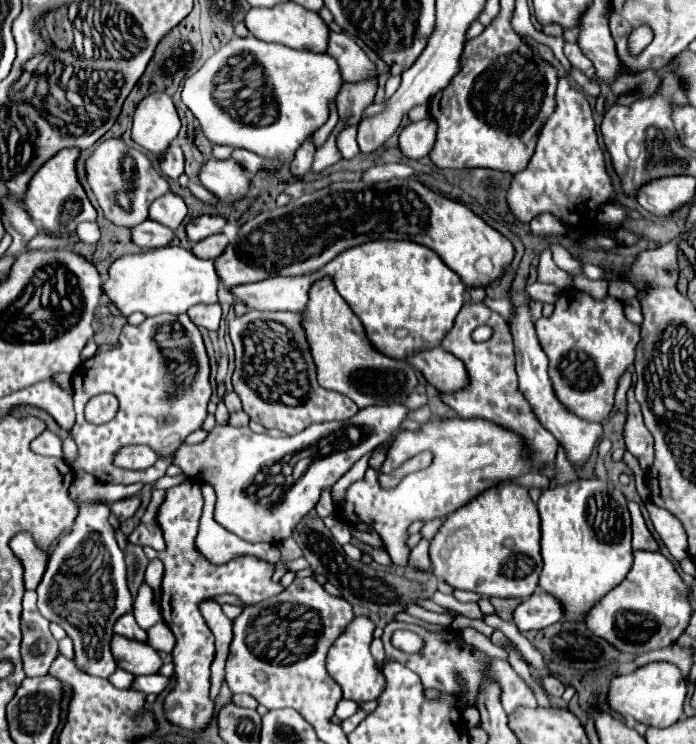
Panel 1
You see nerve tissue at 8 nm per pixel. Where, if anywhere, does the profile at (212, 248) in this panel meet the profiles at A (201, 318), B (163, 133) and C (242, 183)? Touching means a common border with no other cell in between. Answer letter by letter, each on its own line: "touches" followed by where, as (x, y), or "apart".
A: apart
B: apart
C: apart

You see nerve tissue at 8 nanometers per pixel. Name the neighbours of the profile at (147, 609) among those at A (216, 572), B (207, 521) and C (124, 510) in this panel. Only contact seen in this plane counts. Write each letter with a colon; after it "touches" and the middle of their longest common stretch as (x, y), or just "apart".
A: touches (158, 609)
B: apart
C: apart

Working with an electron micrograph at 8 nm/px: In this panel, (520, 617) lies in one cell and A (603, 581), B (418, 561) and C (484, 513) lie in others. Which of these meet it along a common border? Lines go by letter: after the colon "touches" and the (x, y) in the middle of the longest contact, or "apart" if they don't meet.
A: touches (556, 599)
B: apart
C: touches (530, 596)

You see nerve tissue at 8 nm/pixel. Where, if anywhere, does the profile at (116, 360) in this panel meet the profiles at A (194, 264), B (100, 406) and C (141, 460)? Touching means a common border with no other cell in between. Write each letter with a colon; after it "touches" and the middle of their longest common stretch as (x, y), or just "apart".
A: touches (165, 313)
B: touches (89, 402)
C: touches (135, 469)

